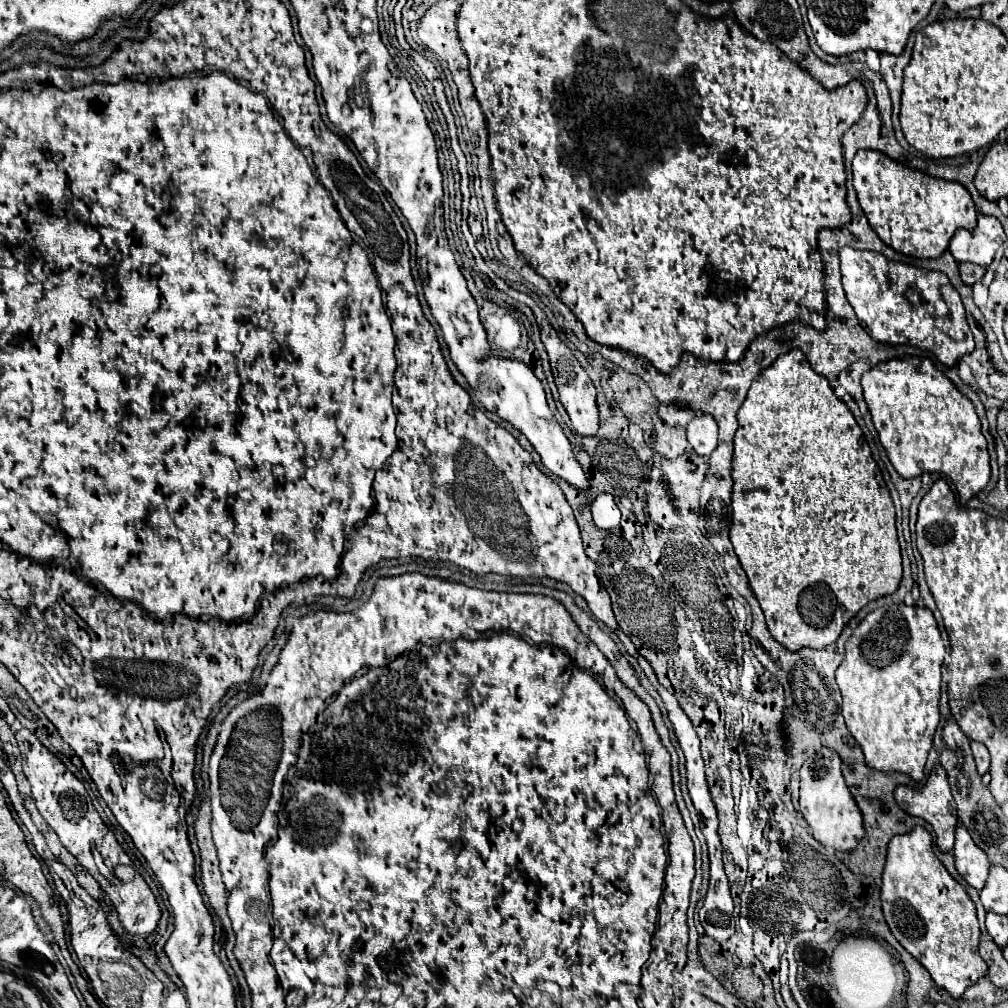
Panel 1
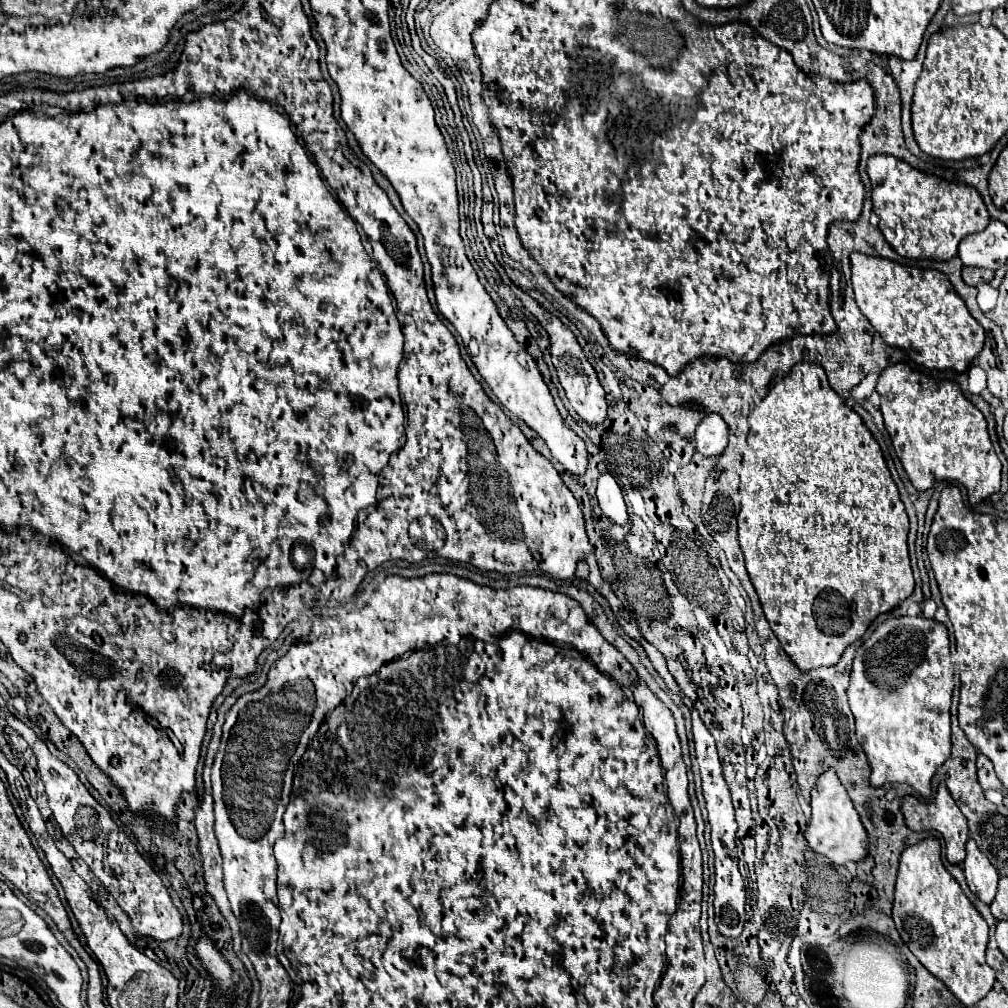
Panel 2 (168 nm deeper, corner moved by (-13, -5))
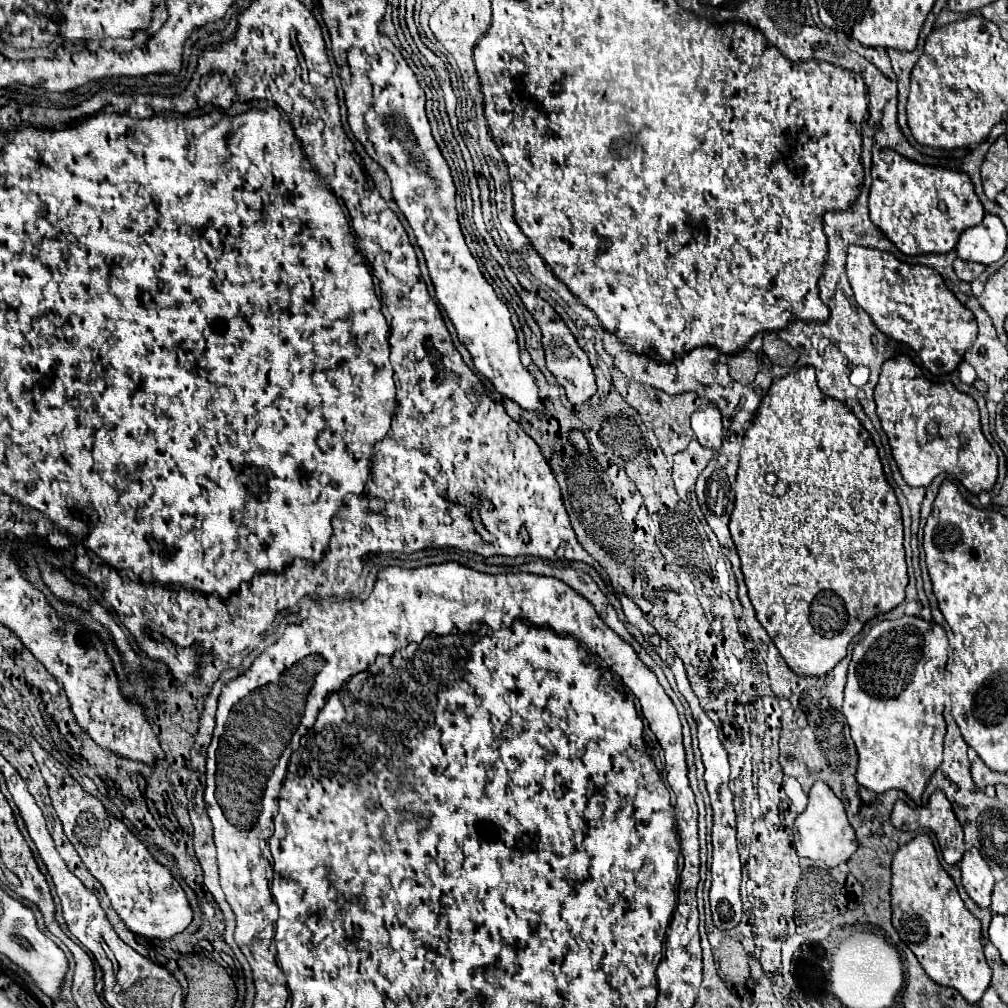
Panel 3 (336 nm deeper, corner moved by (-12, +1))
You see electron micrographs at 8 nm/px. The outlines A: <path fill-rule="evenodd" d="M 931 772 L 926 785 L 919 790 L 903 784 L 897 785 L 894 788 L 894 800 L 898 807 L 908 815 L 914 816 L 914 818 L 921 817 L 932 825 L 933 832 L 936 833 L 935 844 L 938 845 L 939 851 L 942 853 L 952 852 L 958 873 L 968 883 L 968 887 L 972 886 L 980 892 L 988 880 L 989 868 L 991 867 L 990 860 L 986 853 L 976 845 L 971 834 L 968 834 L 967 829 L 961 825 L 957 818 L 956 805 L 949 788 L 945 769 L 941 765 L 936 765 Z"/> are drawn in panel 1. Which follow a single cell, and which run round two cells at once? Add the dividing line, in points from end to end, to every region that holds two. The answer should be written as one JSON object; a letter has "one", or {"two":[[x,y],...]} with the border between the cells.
{"A":{"two":[[959,822],[954,830],[952,851]]}}

